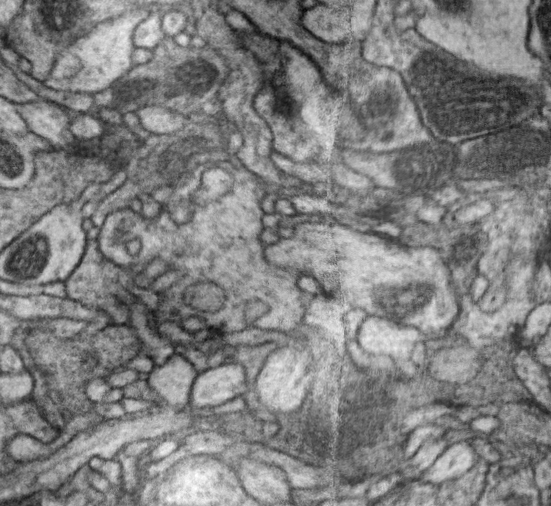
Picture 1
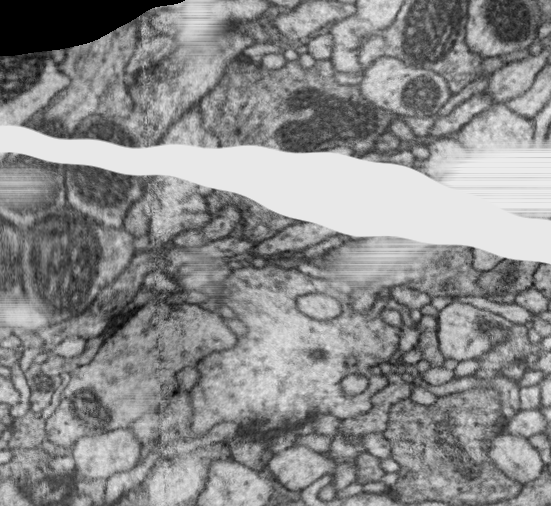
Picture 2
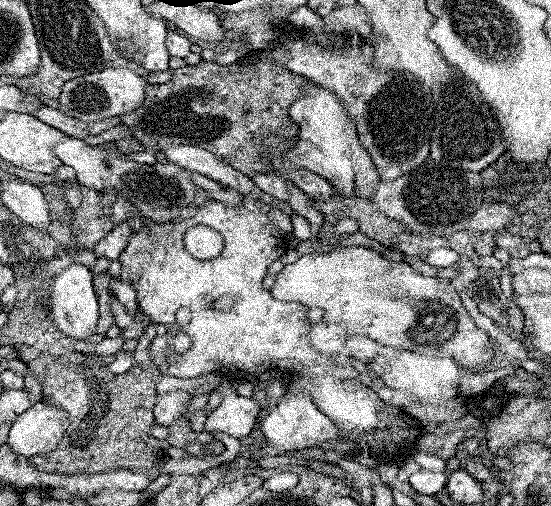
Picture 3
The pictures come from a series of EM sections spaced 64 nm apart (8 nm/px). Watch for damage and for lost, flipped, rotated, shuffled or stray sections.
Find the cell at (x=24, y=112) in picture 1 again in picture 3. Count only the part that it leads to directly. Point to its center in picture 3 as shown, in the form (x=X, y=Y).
(x=156, y=190)

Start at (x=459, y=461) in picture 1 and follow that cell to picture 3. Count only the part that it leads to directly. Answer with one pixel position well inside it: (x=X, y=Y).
(x=462, y=489)

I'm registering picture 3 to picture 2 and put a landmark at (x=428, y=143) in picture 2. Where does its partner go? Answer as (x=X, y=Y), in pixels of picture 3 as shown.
(x=87, y=141)

